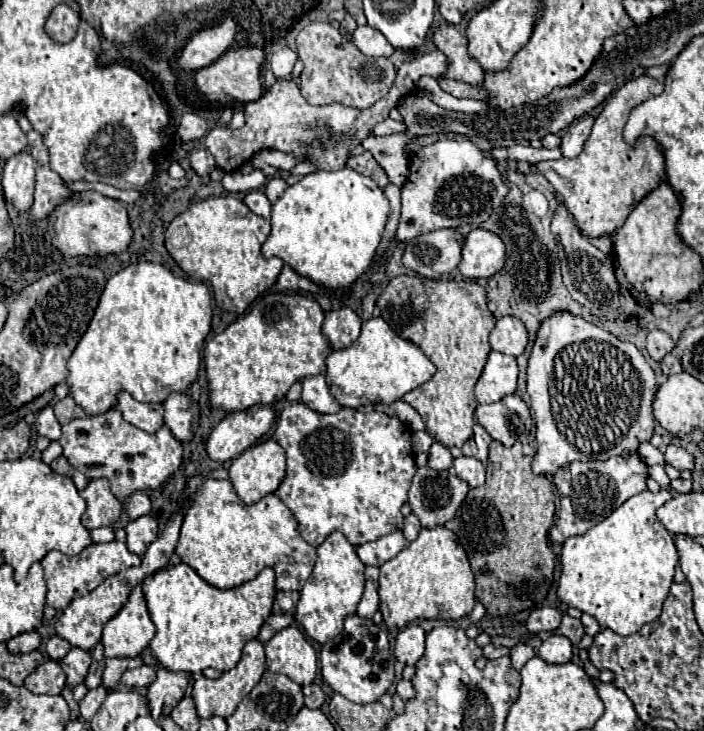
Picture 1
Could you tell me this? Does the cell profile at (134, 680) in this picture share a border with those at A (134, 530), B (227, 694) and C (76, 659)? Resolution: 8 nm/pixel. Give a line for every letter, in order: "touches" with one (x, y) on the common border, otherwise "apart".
A: apart
B: apart
C: apart

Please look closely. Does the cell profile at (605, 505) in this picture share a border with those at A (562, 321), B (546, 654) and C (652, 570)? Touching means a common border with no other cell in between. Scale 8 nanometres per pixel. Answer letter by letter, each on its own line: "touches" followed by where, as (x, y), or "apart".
A: touches (593, 460)
B: apart
C: touches (607, 516)

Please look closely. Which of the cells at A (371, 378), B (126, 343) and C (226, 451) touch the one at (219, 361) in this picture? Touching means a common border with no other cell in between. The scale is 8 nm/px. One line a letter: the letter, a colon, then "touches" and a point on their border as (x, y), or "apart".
A: touches (324, 360)
B: touches (204, 345)
C: touches (249, 408)

